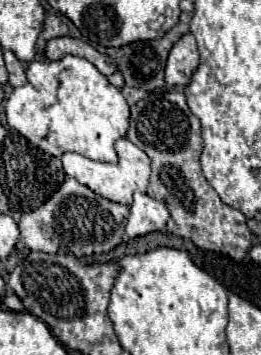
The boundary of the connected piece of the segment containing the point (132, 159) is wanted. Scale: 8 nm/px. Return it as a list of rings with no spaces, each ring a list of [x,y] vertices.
[[[119,139],[115,143],[117,155],[119,155],[119,163],[111,165],[111,163],[99,163],[93,159],[87,159],[79,153],[65,153],[61,157],[63,161],[63,169],[69,177],[75,177],[79,183],[87,185],[91,191],[95,191],[97,195],[115,201],[115,203],[123,203],[123,205],[131,205],[133,201],[133,193],[135,191],[147,191],[149,185],[149,173],[151,173],[151,161],[147,157],[145,151],[141,151],[137,145],[133,145],[129,139]]]

